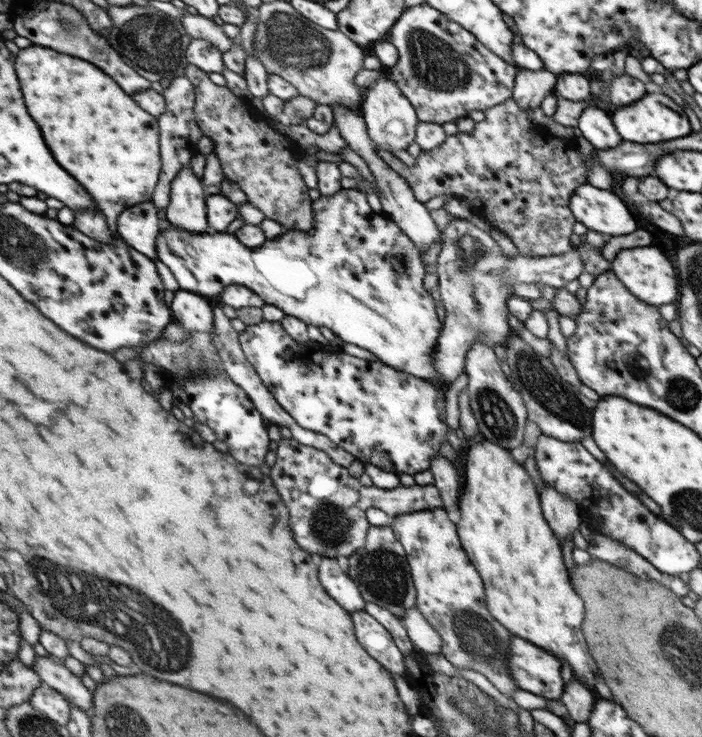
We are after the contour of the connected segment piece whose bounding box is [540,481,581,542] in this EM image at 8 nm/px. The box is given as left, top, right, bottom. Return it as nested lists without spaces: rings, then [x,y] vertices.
[[[540,481],[543,494],[544,514],[548,514],[548,522],[552,524],[552,530],[560,534],[562,540],[573,540],[574,532],[580,526],[580,510],[577,503],[572,502],[568,496],[560,494],[550,484]]]

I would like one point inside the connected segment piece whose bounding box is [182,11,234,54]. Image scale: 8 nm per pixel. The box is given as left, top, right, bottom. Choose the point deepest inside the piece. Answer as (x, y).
(198, 26)

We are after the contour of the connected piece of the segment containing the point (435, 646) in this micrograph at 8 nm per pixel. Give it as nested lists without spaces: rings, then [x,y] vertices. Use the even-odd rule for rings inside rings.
[[[417,604],[404,612],[401,623],[405,626],[407,636],[416,651],[442,655],[442,638],[421,614]]]

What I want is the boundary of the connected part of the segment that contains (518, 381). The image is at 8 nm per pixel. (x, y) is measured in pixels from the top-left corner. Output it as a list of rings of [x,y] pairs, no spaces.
[[[516,332],[510,333],[510,337],[506,340],[505,351],[512,384],[523,396],[528,412],[542,418],[538,422],[542,434],[560,438],[562,442],[580,441],[592,436],[592,412],[595,412],[596,404],[582,396],[578,387],[562,380],[549,357],[536,353]]]

